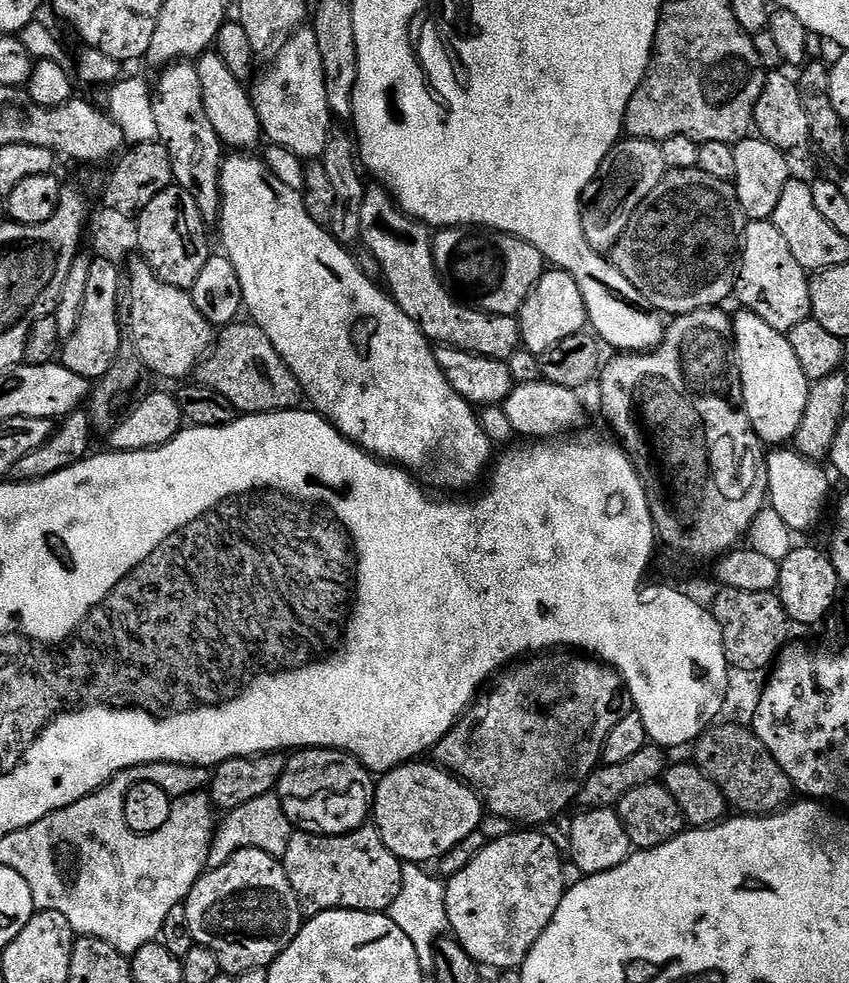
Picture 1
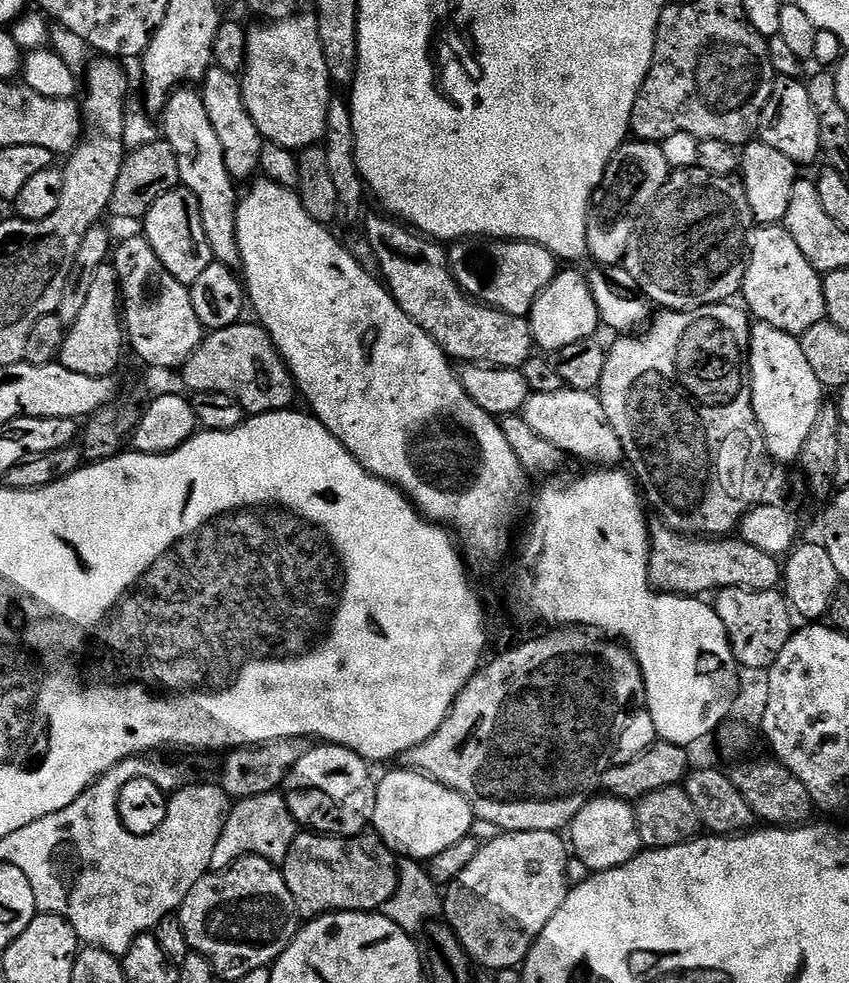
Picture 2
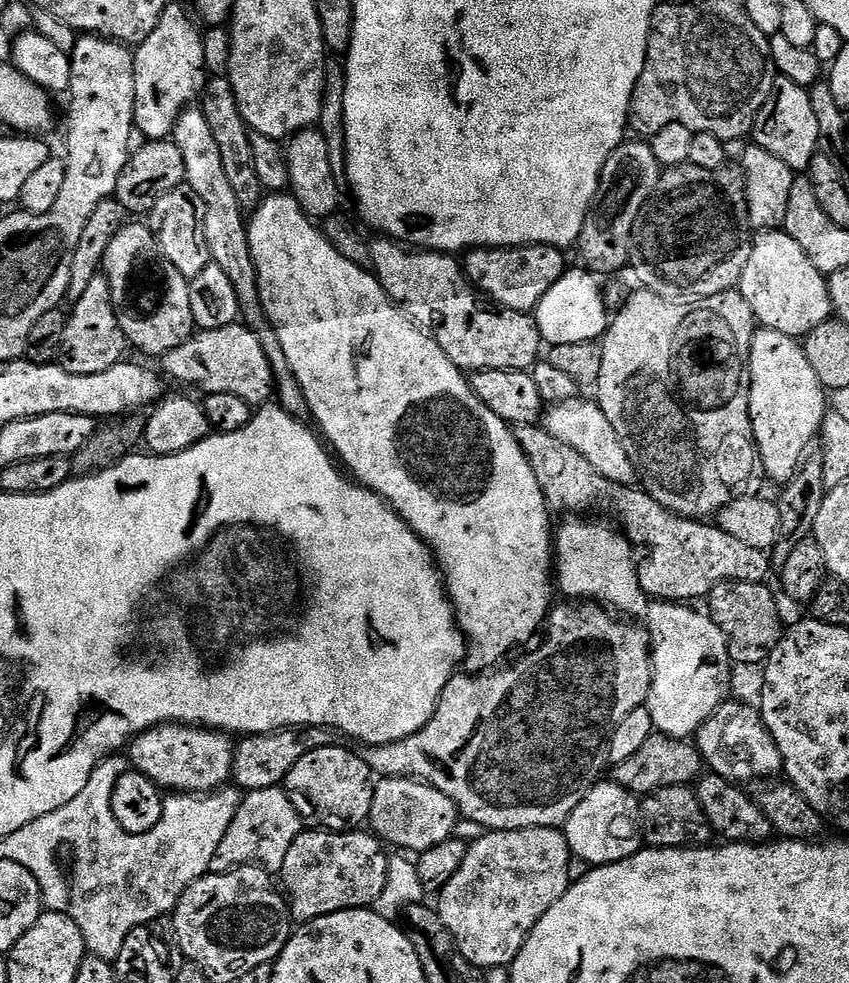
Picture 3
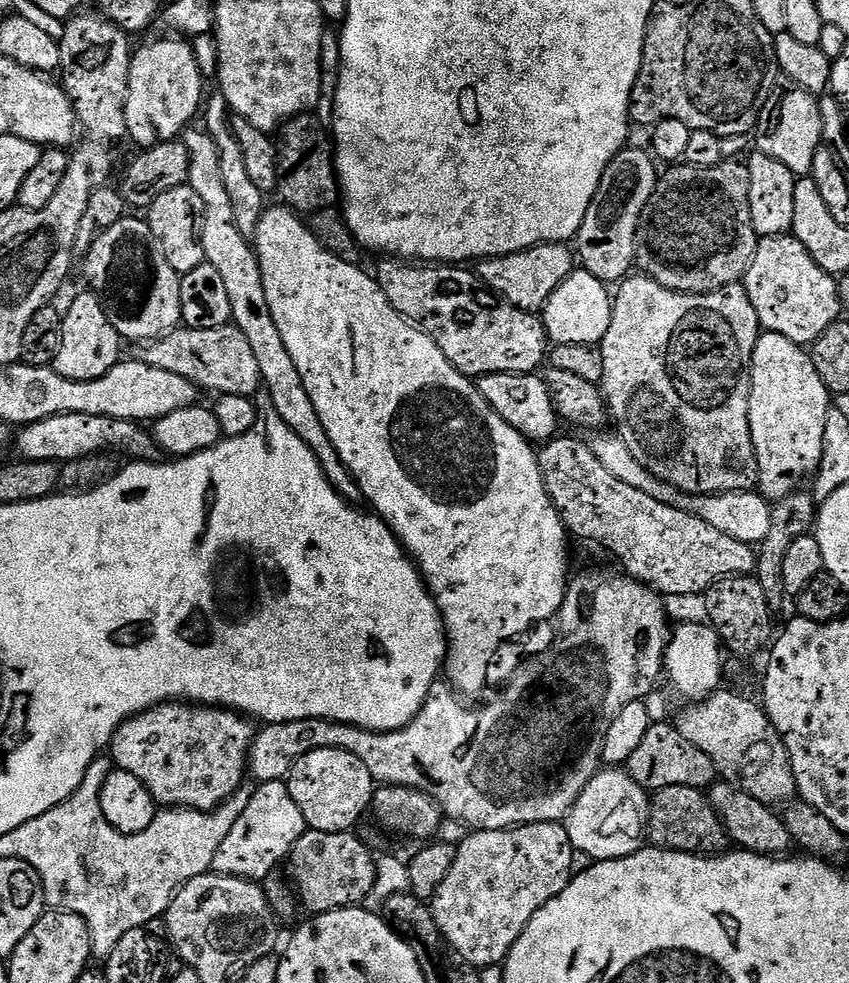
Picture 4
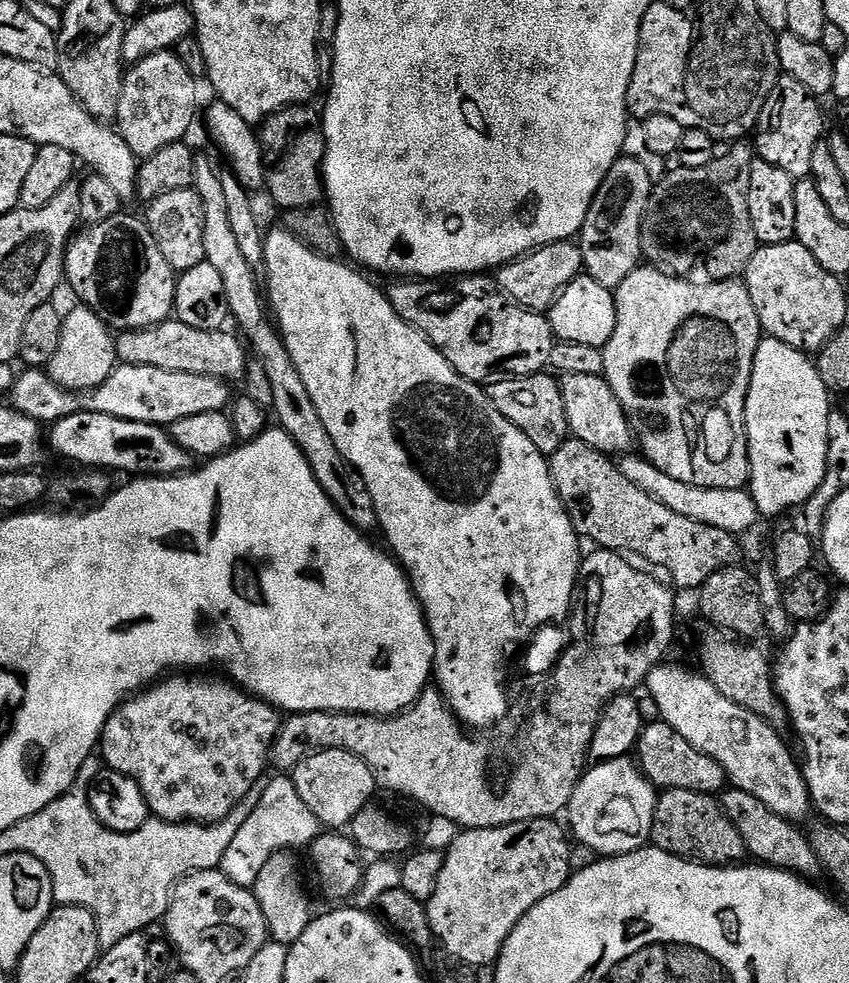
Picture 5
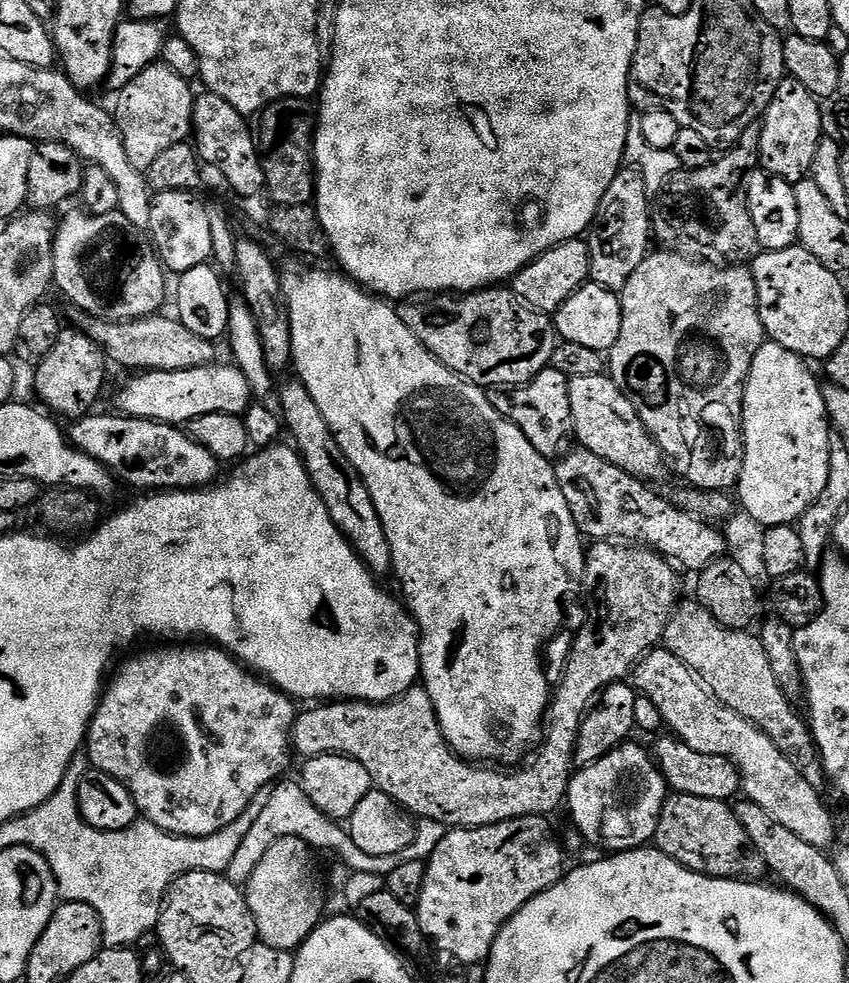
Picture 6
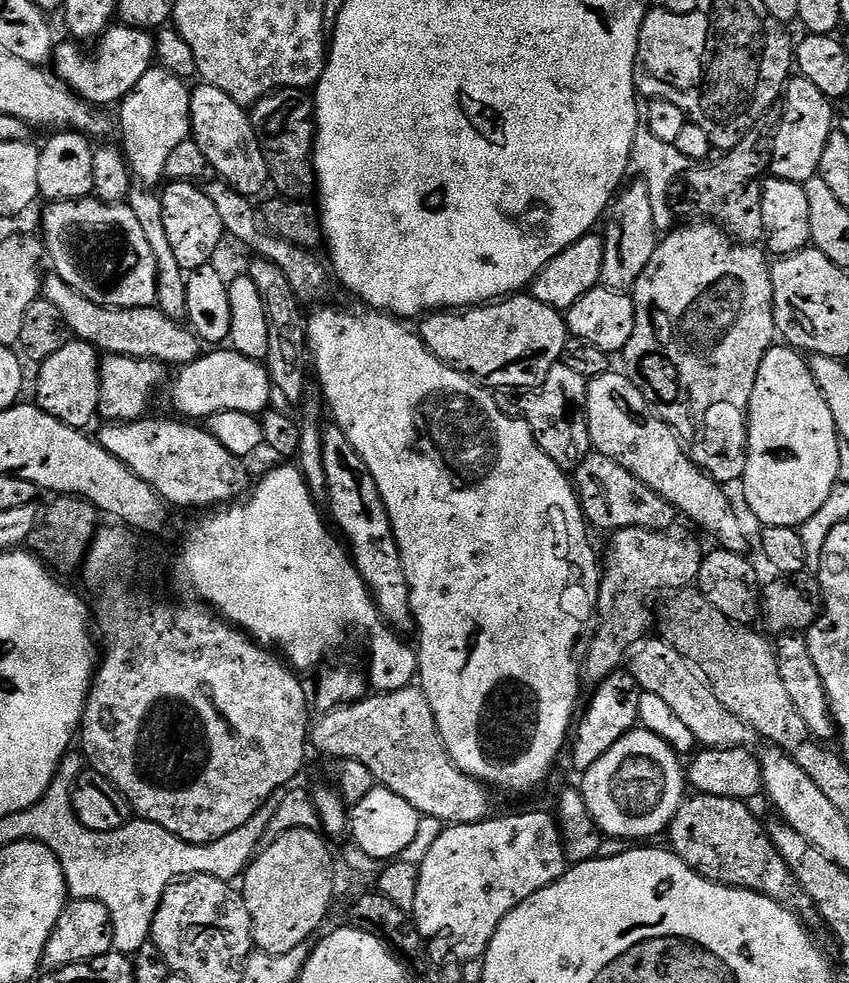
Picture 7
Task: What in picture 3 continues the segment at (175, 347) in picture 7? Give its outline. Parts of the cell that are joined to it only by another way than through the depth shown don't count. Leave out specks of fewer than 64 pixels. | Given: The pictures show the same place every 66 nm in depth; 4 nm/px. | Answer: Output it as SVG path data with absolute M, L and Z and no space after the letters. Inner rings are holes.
M240 322L218 330L193 332L177 348L164 355L162 364L165 377L168 375L180 384L189 384L200 394L234 394L234 398L242 398L247 404L264 406L273 399L276 391L270 358L266 358L258 334Z

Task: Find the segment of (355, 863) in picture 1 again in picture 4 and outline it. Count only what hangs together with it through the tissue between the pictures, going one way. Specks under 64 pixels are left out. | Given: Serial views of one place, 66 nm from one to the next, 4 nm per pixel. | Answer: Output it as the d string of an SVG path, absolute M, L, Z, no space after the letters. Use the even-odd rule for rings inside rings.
M307 830L298 838L286 859L292 875L291 883L298 893L299 903L308 914L333 912L339 908L355 908L374 889L377 857L368 844L350 832L314 832ZM296 883L296 884L295 884ZM300 891L300 892L299 892Z

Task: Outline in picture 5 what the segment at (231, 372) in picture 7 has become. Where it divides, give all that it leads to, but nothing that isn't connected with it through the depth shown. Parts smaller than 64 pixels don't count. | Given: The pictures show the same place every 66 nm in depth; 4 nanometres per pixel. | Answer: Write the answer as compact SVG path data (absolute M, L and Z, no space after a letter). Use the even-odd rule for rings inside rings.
M120 364L102 386L89 392L69 392L67 388L56 384L44 370L24 370L15 377L10 389L11 407L26 414L32 420L39 420L41 425L51 426L56 421L75 412L105 412L114 418L171 426L178 418L190 418L190 414L223 412L229 407L229 385L218 378L182 374L158 370L154 366L134 366Z

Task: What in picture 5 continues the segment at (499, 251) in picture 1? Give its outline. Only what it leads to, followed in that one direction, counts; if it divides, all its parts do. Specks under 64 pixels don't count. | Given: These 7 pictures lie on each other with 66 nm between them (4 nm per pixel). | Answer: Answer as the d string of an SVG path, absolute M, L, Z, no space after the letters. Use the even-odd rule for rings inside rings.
M559 240L547 244L544 248L538 248L535 252L529 252L519 260L513 260L511 264L504 265L495 273L494 279L506 295L514 298L514 302L518 302L523 308L528 308L532 312L544 314L551 309L564 287L583 272L584 259L579 243Z

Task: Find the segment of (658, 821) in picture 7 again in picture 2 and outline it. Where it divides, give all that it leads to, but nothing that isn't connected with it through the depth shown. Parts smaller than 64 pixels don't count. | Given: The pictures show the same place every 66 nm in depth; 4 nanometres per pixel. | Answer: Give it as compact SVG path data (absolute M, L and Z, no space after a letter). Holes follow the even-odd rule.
M600 794L597 800L589 799L578 810L570 825L570 848L575 856L593 873L605 872L622 866L641 851L640 836L636 832L636 814L633 805L616 796Z

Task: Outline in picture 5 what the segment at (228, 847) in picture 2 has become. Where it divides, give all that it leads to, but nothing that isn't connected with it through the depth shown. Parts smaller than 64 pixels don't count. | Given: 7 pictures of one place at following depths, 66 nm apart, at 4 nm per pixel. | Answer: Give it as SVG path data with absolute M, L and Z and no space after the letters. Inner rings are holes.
M278 774L272 781L267 781L263 790L262 798L259 799L258 806L250 814L250 818L242 824L238 833L230 842L230 848L223 854L222 862L220 863L220 871L224 876L230 878L235 885L242 886L246 889L255 887L258 875L261 874L262 869L266 863L274 856L274 854L283 851L296 850L296 847L306 848L316 838L321 835L322 825L318 818L314 817L313 812L306 802L298 795L297 787L289 775Z

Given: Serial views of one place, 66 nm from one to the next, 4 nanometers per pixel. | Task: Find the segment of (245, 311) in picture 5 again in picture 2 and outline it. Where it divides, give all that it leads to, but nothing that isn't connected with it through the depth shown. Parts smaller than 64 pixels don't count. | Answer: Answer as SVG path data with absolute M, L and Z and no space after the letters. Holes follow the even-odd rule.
M192 86L177 87L168 97L162 119L163 139L168 141L178 158L180 184L188 188L194 198L198 198L198 206L202 210L202 230L206 230L206 242L210 242L213 261L225 264L233 270L239 269L240 251L236 234L237 185L227 172L222 145L210 124L199 91Z

